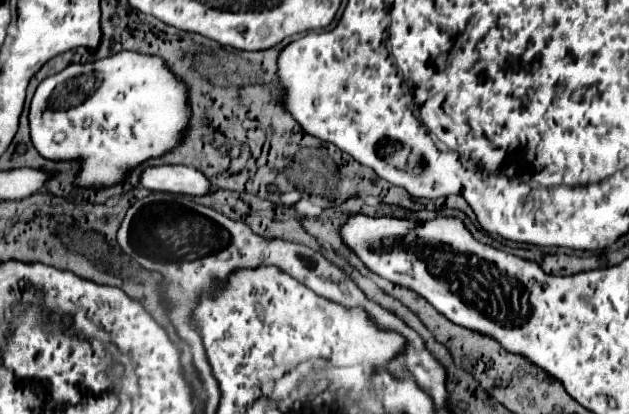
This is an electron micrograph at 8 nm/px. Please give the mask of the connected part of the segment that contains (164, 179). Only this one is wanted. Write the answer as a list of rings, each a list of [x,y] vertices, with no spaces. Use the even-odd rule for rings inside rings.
[[[157,166],[145,168],[141,176],[141,186],[155,192],[171,192],[171,194],[189,194],[189,196],[205,196],[215,190],[205,174],[187,166]]]

